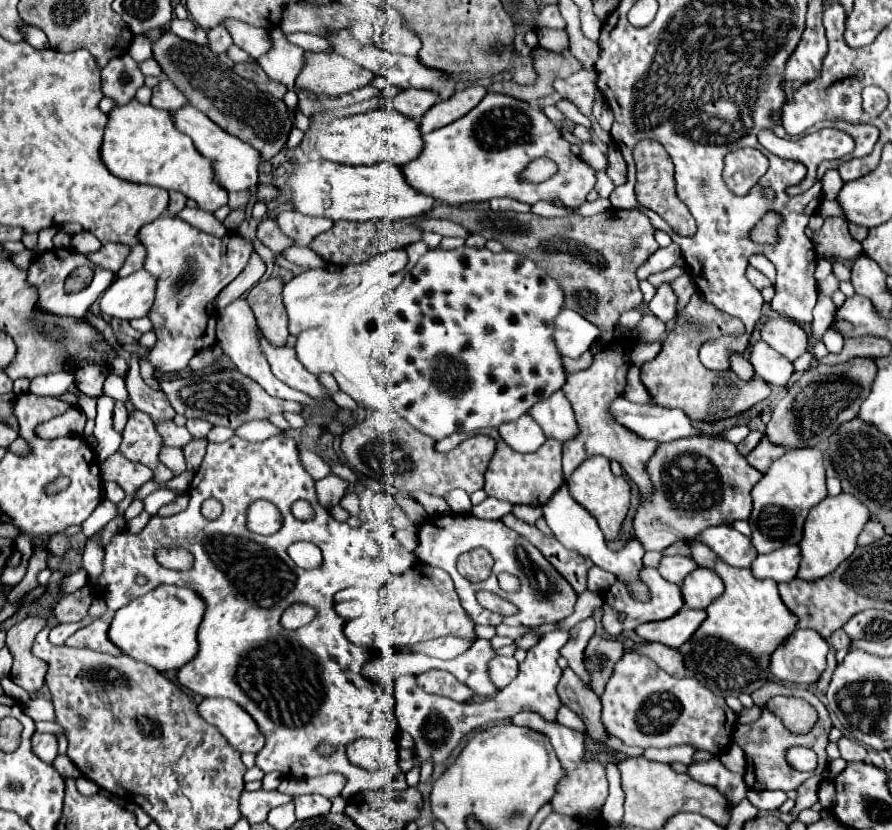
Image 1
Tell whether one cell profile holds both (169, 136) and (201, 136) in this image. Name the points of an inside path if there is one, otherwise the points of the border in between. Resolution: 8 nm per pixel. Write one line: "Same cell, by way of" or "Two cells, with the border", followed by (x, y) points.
Two cells, with the border (168, 111), (175, 124), (175, 129), (188, 135), (191, 141), (193, 141), (195, 149), (212, 163), (215, 183), (225, 189), (228, 194)

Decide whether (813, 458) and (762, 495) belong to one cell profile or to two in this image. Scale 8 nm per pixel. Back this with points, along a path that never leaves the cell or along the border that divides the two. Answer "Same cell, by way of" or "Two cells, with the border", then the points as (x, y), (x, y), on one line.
Same cell, by way of (789, 478)

